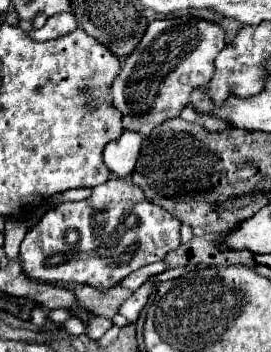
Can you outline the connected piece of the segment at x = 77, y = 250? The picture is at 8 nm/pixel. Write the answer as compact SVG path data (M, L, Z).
M111 178L95 186L87 200L49 210L27 232L19 256L23 270L33 278L81 282L105 292L121 278L175 250L181 244L179 226L181 222L149 202L139 186Z

